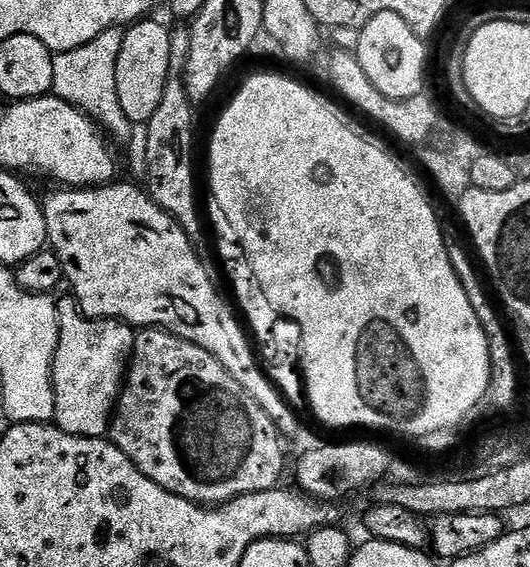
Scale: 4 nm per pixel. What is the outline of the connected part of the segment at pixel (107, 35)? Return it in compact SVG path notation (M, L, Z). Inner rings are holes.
M109 29L79 48L56 53L53 60L53 94L91 117L112 139L127 138L131 134L127 162L133 173L143 176L147 172L145 152L149 149L149 128L145 124L133 125L117 100L117 60L123 36L122 29Z

